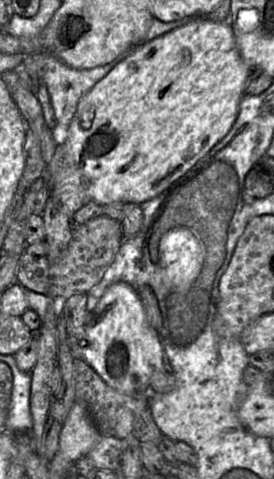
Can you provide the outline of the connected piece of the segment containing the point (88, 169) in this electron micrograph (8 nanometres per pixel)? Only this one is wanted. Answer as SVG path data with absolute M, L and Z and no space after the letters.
M210 17L191 19L131 50L126 58L115 65L105 77L81 97L75 116L65 134L65 139L61 141L61 143L69 144L74 160L89 180L91 202L99 205L113 202L132 202L141 205L166 191L228 134L237 118L240 102L244 95L245 82L250 73L251 69L238 50L229 22L214 21Z

